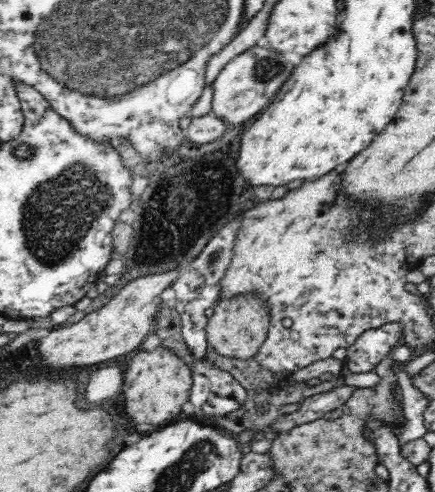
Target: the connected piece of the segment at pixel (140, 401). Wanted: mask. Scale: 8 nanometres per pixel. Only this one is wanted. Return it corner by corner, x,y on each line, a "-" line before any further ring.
158,345
153,351
142,350
132,357
124,375
124,411
138,431
154,431
182,415
182,405
189,400
192,372
185,359

